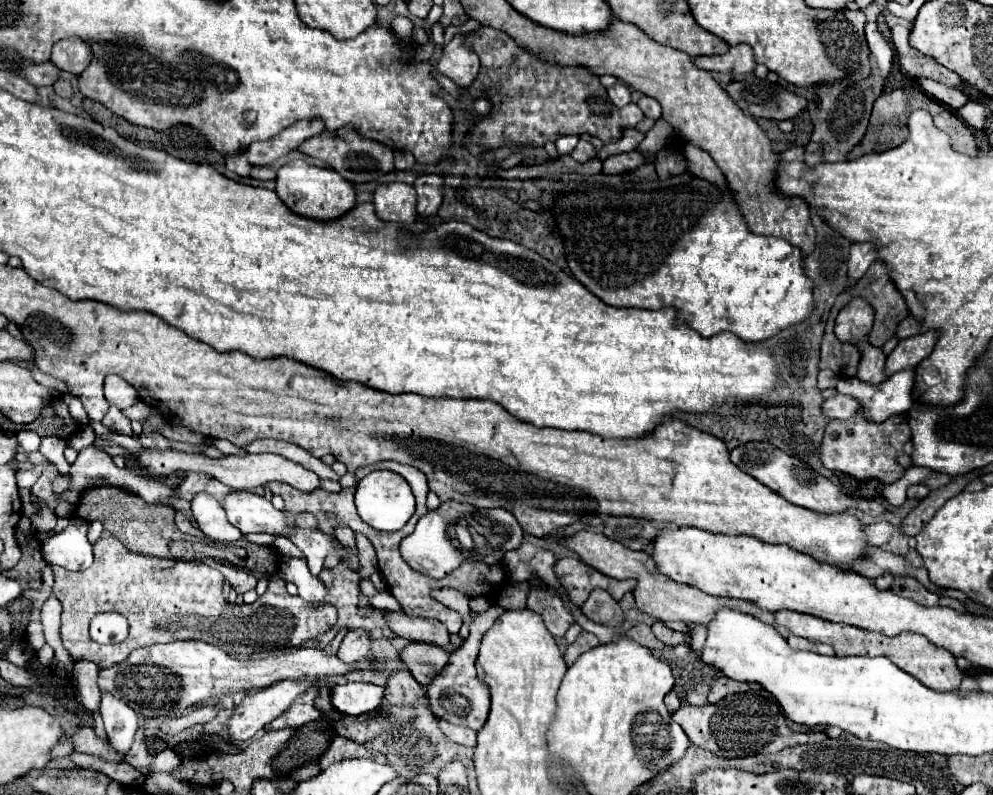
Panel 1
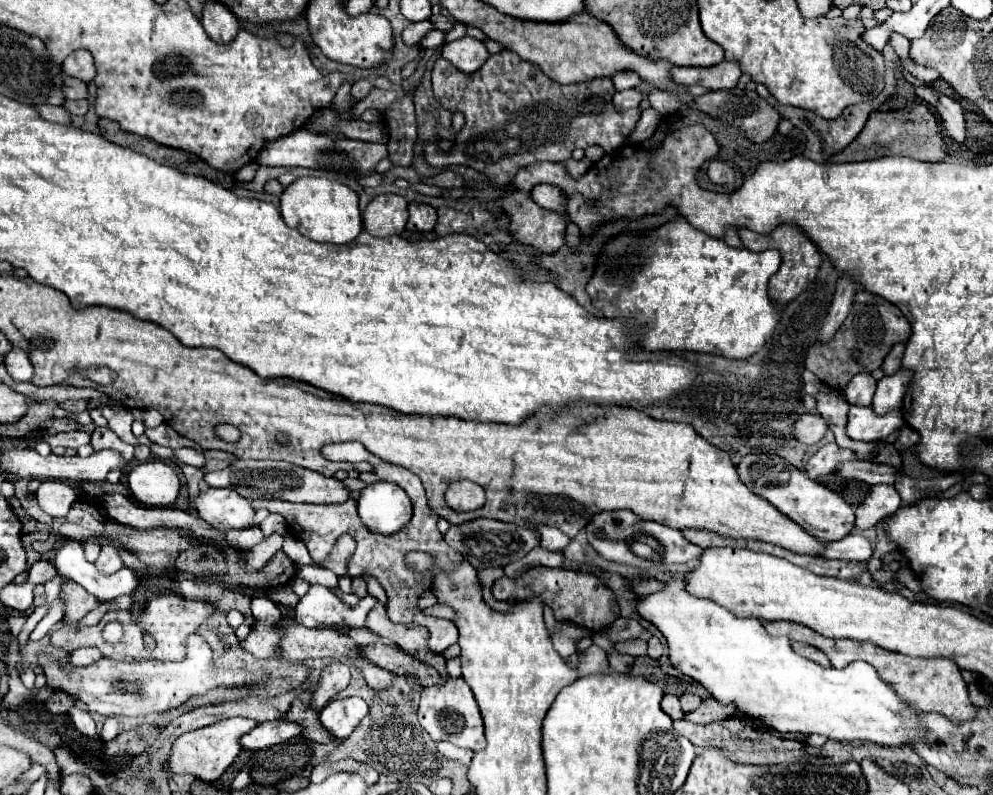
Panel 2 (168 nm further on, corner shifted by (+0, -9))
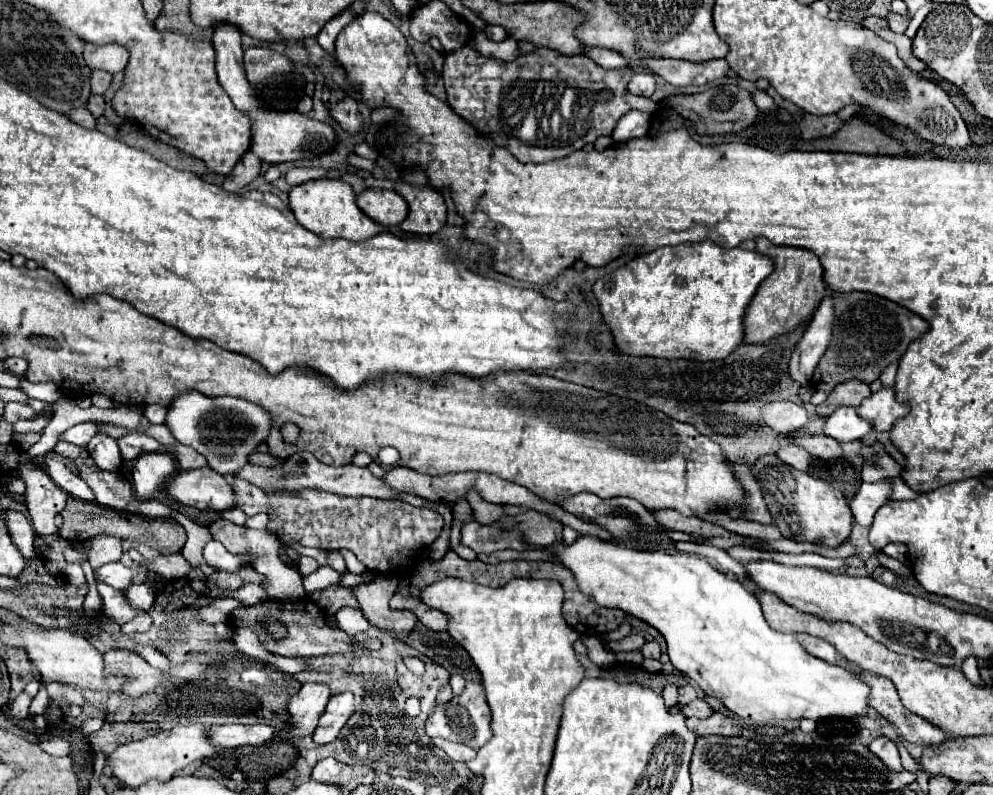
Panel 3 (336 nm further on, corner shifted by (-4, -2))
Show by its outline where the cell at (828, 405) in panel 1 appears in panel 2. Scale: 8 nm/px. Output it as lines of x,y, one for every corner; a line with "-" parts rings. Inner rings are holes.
817,413
801,415
797,419
797,425
793,427
793,435
807,445
819,443
827,431
829,431
829,421

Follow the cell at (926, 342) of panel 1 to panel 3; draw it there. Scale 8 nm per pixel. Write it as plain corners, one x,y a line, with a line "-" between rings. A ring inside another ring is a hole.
881,388
877,394
869,396
865,402
861,402
861,406
857,408
857,414
867,420
873,430
883,432
883,430
891,430
893,422
901,416
905,416
909,412
909,406
899,404
895,400
895,392
893,388

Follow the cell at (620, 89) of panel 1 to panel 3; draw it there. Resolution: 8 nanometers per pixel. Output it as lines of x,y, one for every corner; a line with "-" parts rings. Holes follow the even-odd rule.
635,74
629,82
629,92
637,96
651,96
655,92
655,76
653,74

